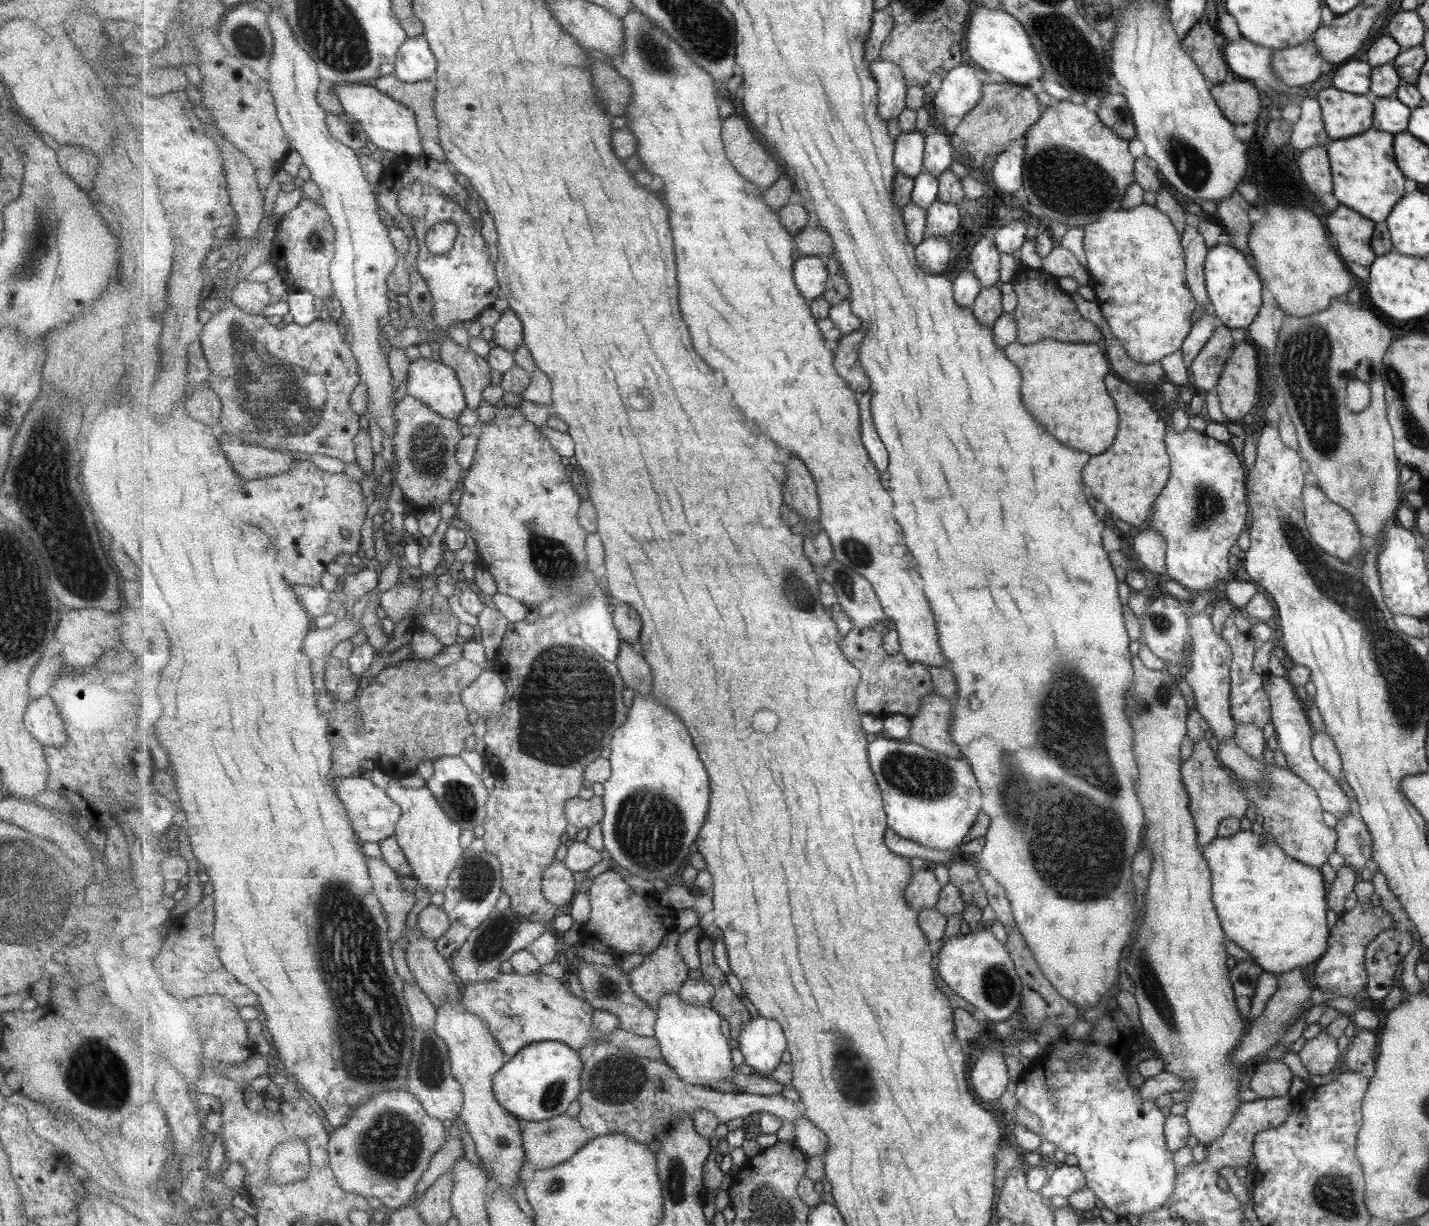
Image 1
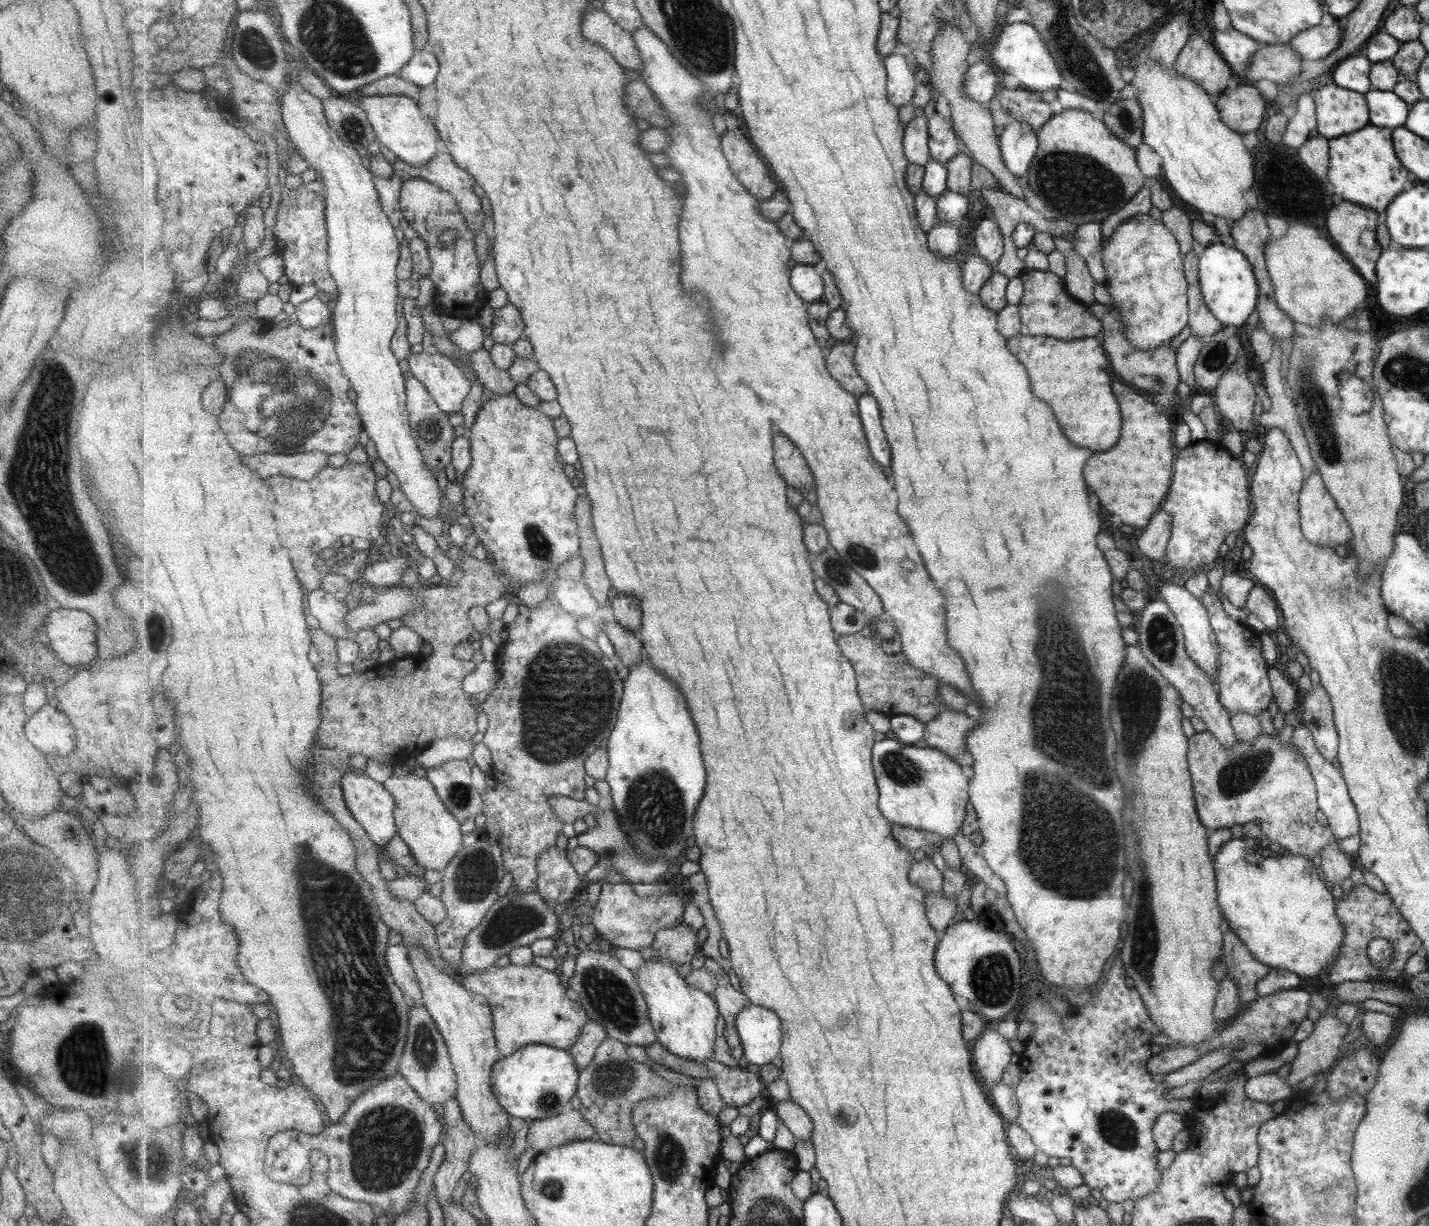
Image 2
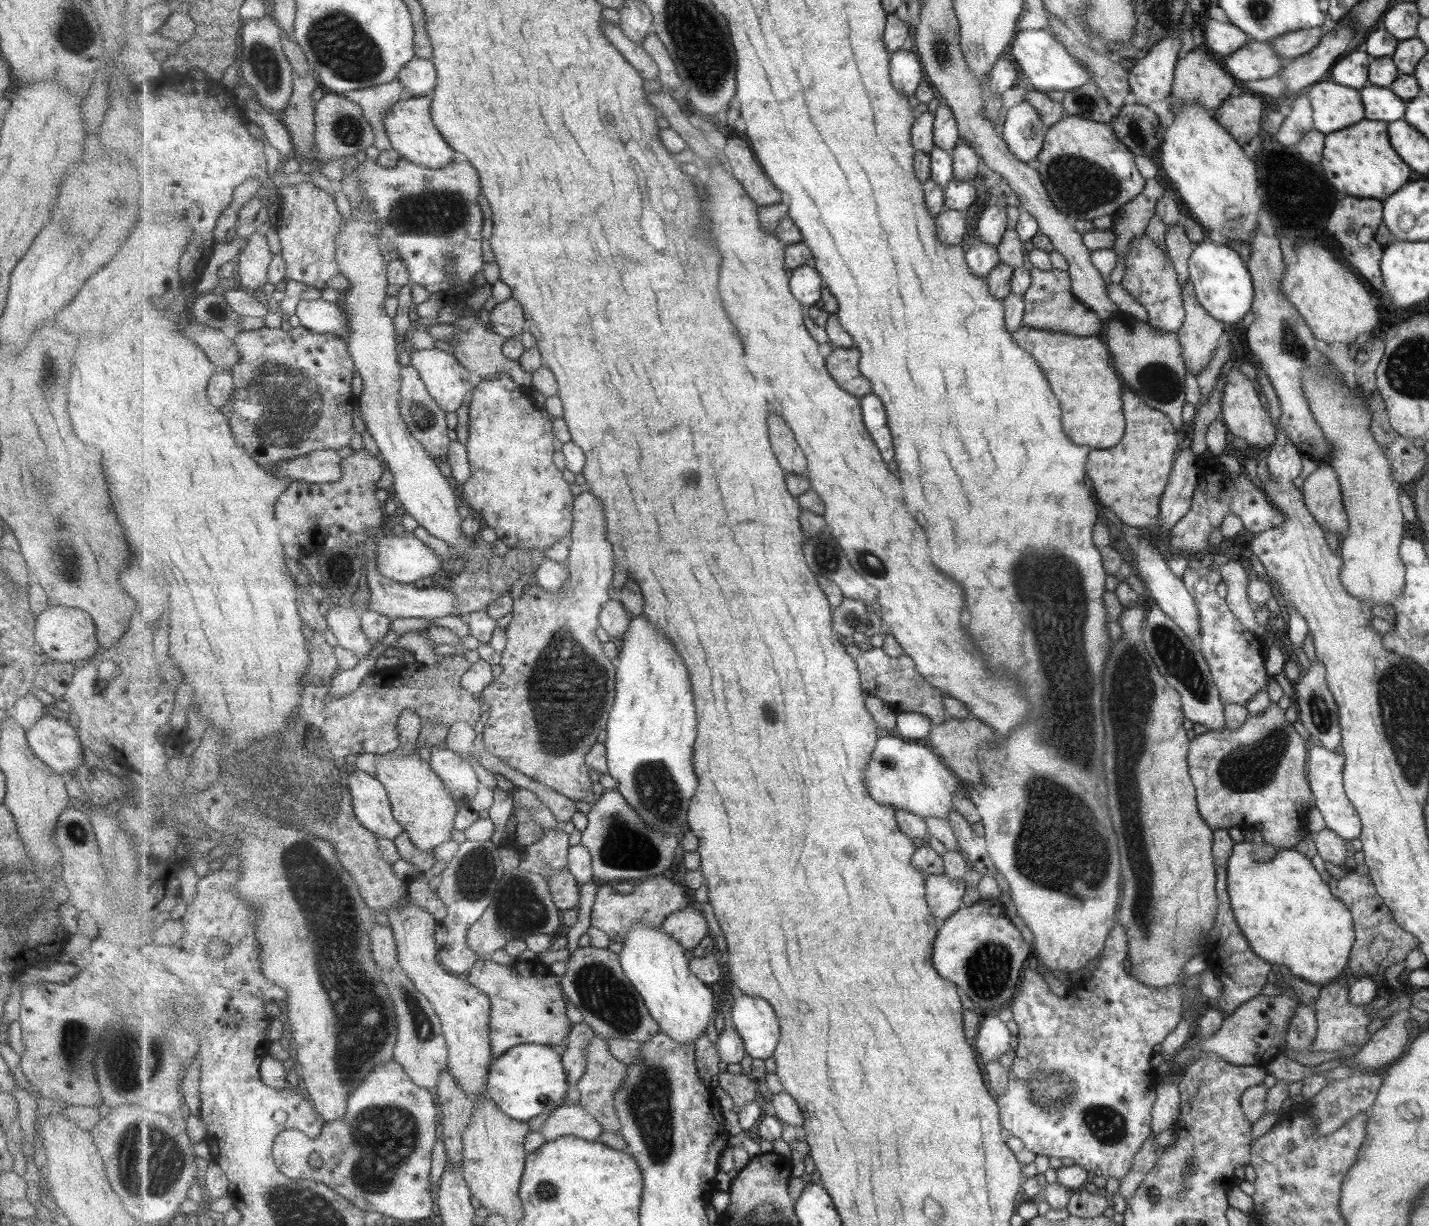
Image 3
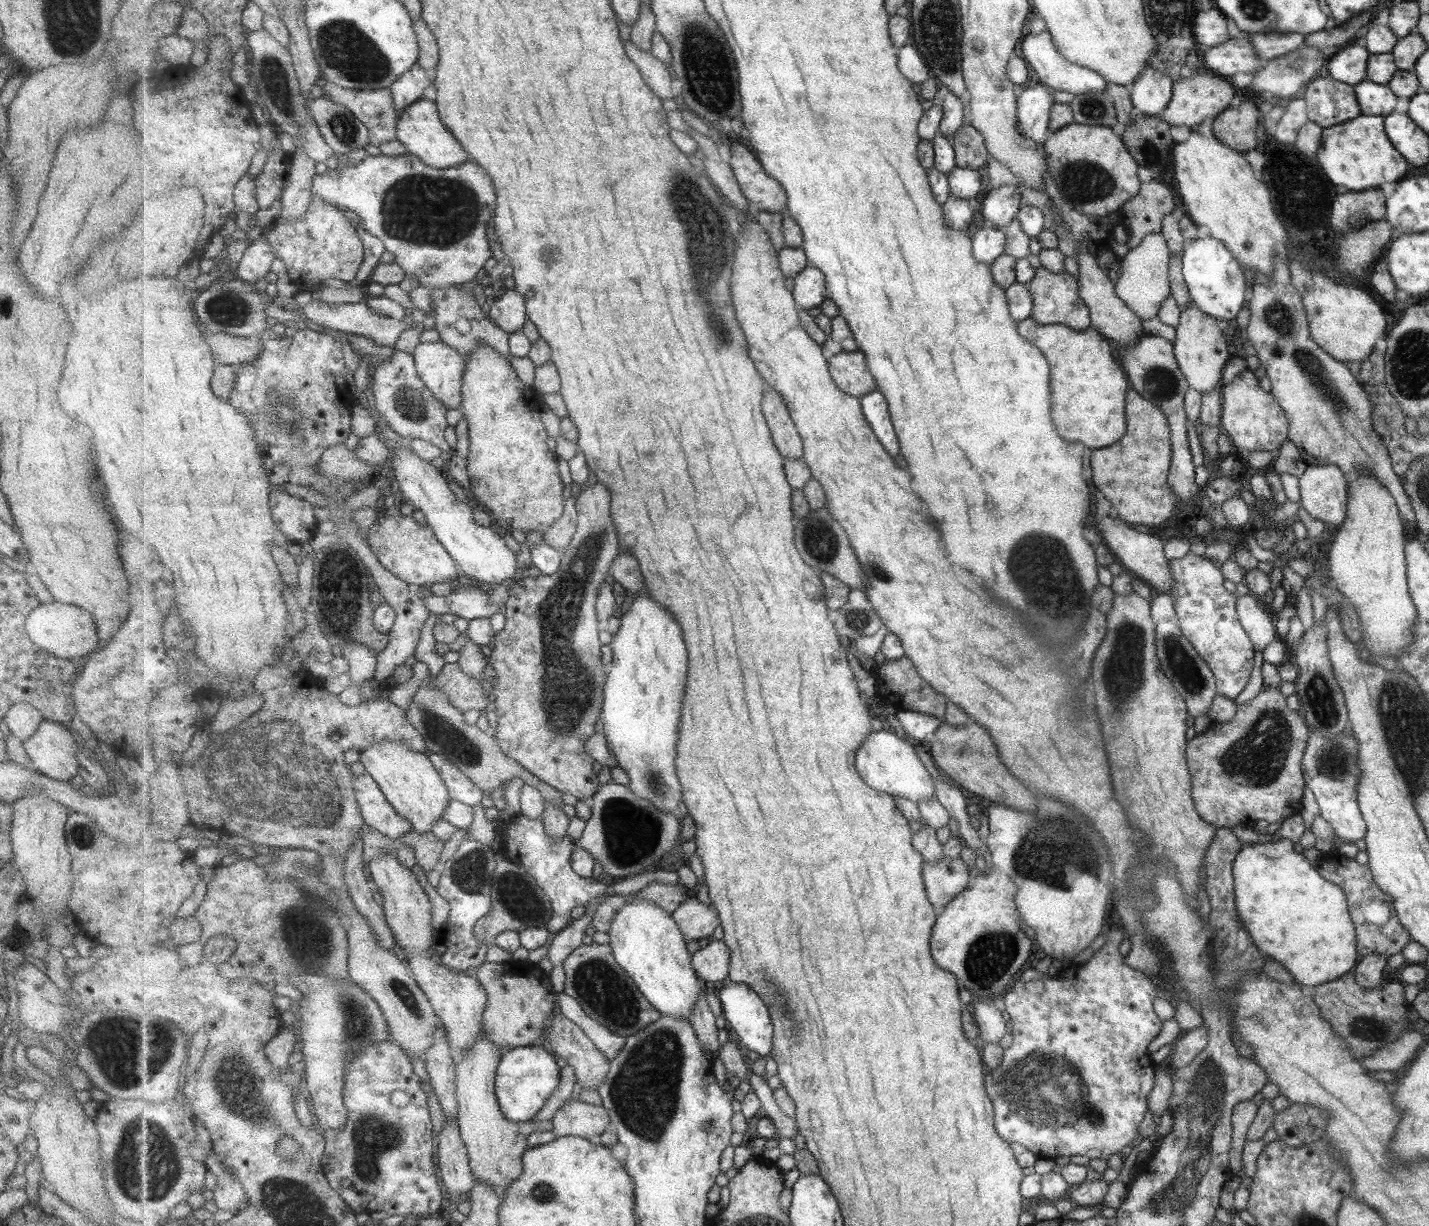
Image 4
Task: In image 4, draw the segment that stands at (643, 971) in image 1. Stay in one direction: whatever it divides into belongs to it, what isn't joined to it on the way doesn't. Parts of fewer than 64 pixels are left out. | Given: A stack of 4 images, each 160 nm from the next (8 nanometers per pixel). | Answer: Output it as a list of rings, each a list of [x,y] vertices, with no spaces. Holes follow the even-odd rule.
[[[693,894],[679,905],[679,909],[674,913],[674,918],[687,941],[712,936],[715,928],[721,925],[719,910],[715,909],[713,905],[707,907],[702,904]]]

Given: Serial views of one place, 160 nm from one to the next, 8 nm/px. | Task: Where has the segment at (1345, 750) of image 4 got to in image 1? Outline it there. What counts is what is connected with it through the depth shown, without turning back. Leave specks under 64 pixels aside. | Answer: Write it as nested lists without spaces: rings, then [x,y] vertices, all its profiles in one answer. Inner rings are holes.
[[[1268,671],[1261,675],[1264,680],[1266,695],[1270,701],[1270,721],[1274,728],[1277,750],[1283,754],[1286,766],[1288,766],[1290,771],[1301,780],[1306,781],[1314,789],[1319,800],[1322,801],[1323,810],[1333,814],[1338,819],[1349,811],[1349,798],[1339,788],[1334,777],[1330,776],[1325,769],[1318,765],[1318,761],[1314,759],[1313,750],[1311,749],[1311,736],[1313,734],[1311,734],[1309,724],[1307,724],[1307,718],[1303,722],[1303,708],[1295,700],[1293,688],[1289,686],[1287,680],[1274,676]]]

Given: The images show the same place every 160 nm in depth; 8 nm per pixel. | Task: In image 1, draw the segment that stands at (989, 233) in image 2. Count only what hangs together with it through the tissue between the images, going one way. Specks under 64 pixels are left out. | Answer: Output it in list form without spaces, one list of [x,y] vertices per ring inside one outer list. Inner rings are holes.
[[[989,234],[976,242],[968,258],[971,264],[969,269],[980,286],[993,286],[997,282],[997,258],[1001,256],[997,254],[997,245]]]

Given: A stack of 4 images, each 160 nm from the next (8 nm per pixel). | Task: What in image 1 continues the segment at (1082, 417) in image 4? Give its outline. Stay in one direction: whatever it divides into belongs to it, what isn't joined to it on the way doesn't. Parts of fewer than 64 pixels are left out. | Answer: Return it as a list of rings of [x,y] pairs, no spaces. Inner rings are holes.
[[[1043,339],[1041,343],[1023,345],[1015,340],[1002,351],[1022,374],[1022,396],[1023,400],[1027,400],[1027,408],[1031,408],[1031,416],[1035,416],[1035,420],[1039,420],[1039,424],[1043,424],[1043,428],[1055,436],[1055,440],[1063,440],[1067,448],[1091,452],[1091,456],[1101,454],[1111,446],[1115,438],[1115,422],[1119,420],[1113,400],[1103,388],[1103,376],[1109,374],[1110,364],[1107,364],[1103,352],[1095,344],[1077,343],[1075,346]],[[1037,362],[1043,366],[1035,368]]]

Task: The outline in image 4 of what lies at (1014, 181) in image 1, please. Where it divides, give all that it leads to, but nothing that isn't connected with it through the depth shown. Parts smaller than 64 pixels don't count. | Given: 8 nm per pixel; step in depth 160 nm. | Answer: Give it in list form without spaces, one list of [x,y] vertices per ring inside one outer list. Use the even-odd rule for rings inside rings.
[[[1027,84],[1017,97],[1017,129],[1029,140],[1041,146],[1049,128],[1052,90],[1043,84]]]

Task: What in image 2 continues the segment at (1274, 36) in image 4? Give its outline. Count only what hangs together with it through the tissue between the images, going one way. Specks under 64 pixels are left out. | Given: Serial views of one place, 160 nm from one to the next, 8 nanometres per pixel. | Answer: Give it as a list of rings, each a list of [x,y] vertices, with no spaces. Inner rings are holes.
[[[1335,20],[1335,22],[1329,26],[1323,27],[1317,25],[1308,28],[1307,30],[1303,30],[1290,41],[1289,46],[1293,47],[1295,52],[1298,53],[1303,60],[1321,60],[1327,54],[1331,54],[1334,51],[1334,48],[1339,46],[1339,43],[1342,43],[1342,37],[1342,20]]]

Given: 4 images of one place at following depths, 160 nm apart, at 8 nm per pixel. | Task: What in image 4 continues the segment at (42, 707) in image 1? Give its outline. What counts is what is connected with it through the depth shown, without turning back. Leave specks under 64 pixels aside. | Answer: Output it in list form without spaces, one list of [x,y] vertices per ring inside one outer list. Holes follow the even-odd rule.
[[[43,719],[36,731],[22,743],[33,768],[43,776],[56,781],[67,781],[77,774],[76,750],[80,742],[75,733],[71,729],[66,729],[61,723]]]

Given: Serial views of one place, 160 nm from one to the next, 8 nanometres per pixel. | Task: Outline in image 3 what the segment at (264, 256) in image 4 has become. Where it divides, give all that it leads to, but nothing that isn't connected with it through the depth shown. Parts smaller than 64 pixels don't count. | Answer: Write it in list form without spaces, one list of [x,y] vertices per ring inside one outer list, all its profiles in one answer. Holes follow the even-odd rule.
[[[253,233],[236,259],[236,277],[239,286],[248,291],[261,289],[268,282],[270,264],[274,255],[264,234]]]

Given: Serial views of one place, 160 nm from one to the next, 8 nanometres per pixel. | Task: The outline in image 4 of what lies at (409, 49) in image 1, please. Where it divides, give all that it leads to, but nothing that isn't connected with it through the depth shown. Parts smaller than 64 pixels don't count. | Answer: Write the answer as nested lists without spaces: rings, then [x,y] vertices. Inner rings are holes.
[[[418,62],[415,63],[410,71],[407,71],[401,79],[390,86],[399,112],[421,100],[423,92],[435,85],[434,81],[435,79],[430,76],[426,69]]]

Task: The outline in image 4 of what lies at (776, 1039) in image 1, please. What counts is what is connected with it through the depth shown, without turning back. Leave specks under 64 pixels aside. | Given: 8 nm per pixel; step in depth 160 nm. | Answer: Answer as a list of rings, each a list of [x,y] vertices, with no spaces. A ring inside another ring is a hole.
[[[727,981],[719,994],[723,1009],[722,1023],[736,1036],[745,1050],[753,1050],[760,1057],[768,1058],[774,1047],[774,1021],[766,1001],[744,983]]]

